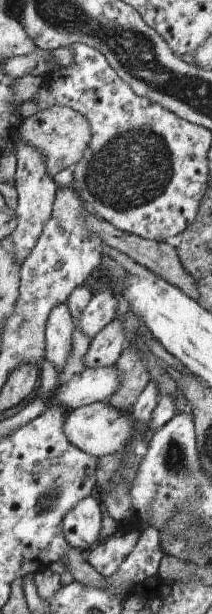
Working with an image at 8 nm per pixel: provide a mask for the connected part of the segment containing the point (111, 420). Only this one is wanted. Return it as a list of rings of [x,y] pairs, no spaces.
[[[95,402],[67,412],[64,431],[70,442],[88,454],[108,456],[123,450],[136,433],[136,419],[131,412],[121,411],[107,402]]]

